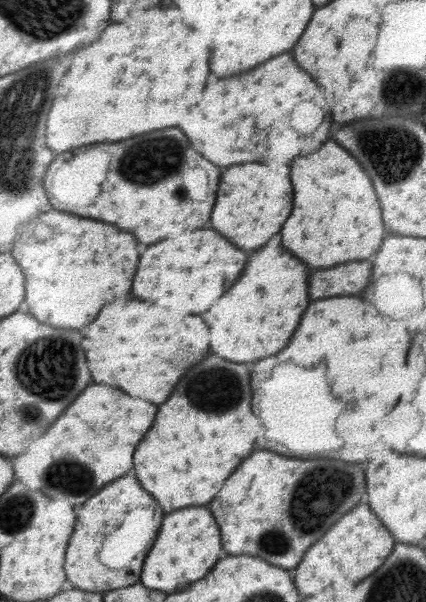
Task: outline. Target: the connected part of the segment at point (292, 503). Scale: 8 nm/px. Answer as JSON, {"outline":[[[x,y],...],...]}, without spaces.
{"outline":[[[258,451],[234,471],[224,491],[216,495],[212,513],[220,523],[226,551],[232,555],[246,551],[278,567],[294,569],[306,551],[360,501],[368,501],[366,469],[360,463],[332,461],[330,467],[330,459],[302,461],[284,459],[274,451]]]}

